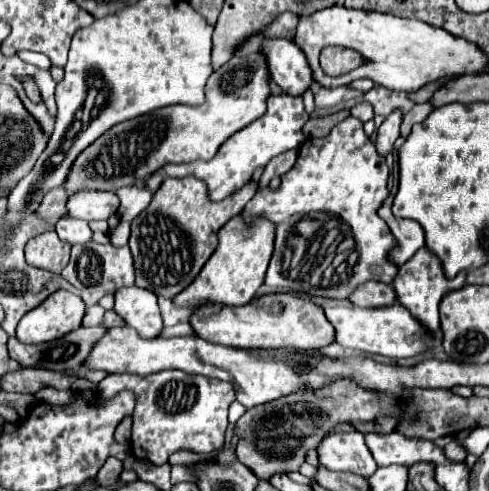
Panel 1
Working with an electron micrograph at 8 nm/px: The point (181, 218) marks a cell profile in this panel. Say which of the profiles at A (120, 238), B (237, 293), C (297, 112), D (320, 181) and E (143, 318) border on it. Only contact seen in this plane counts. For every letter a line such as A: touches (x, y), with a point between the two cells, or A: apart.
A: touches (129, 233)
B: touches (208, 258)
C: touches (207, 186)
D: touches (249, 199)
E: touches (146, 289)

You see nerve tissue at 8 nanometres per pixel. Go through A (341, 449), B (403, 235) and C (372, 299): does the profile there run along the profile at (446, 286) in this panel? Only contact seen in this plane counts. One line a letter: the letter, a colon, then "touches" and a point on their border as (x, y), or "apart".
A: apart
B: touches (411, 257)
C: touches (394, 292)

